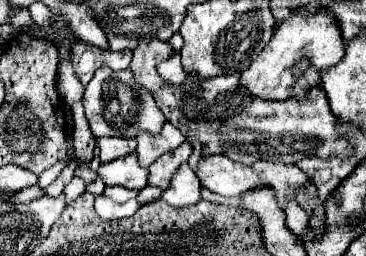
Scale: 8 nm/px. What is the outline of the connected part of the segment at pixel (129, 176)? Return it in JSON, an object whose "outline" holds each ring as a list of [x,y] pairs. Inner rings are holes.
{"outline":[[[136,153],[120,157],[118,161],[110,161],[98,167],[98,175],[102,177],[106,187],[126,187],[126,189],[142,189],[148,179],[148,169],[138,165]]]}

